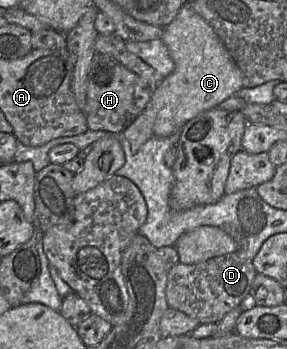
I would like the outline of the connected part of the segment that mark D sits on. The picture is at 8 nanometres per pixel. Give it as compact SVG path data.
M238 250L196 264L178 262L167 277L168 307L196 318L201 324L217 323L242 301L247 301L257 273L253 260L241 255Z

